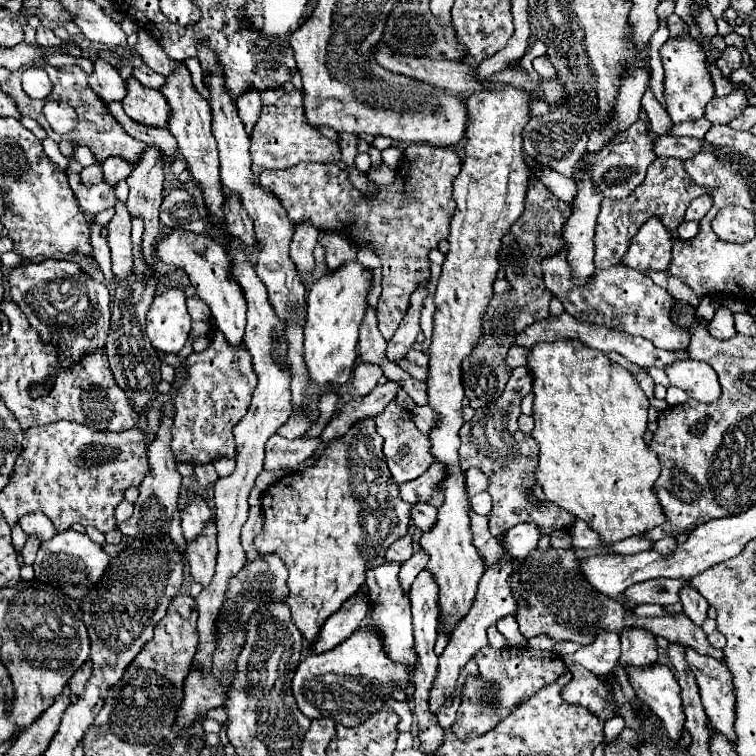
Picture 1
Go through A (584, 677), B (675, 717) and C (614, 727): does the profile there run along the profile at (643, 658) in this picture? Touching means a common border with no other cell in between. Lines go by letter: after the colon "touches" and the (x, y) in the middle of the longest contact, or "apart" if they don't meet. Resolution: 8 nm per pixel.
A: apart
B: touches (638, 667)
C: apart

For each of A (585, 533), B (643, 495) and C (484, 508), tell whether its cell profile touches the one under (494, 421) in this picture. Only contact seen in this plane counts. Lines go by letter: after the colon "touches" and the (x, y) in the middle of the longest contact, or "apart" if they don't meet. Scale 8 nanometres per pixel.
A: touches (572, 524)
B: touches (538, 459)
C: touches (491, 502)

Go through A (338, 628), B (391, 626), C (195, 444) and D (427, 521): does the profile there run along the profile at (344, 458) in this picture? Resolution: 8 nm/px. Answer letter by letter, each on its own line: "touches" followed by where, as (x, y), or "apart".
A: touches (329, 616)
B: touches (367, 569)
C: apart
D: touches (409, 514)

